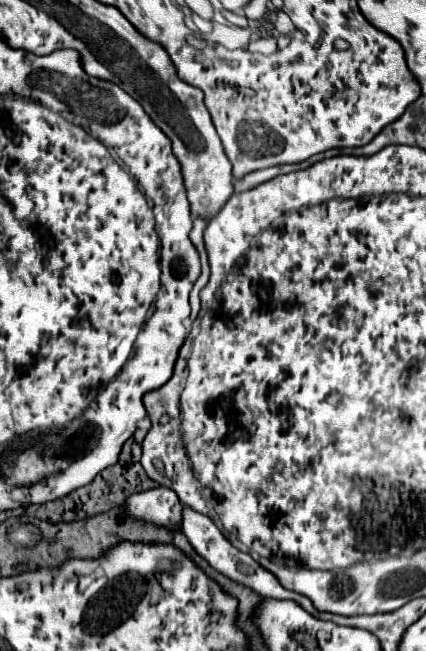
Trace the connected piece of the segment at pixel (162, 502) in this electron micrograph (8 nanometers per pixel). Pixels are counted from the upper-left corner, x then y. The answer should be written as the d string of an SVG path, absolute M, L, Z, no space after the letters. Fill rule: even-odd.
M156 487L130 495L124 503L122 517L134 517L142 523L154 523L170 531L180 531L182 507L182 501L178 501L178 495L172 489Z

